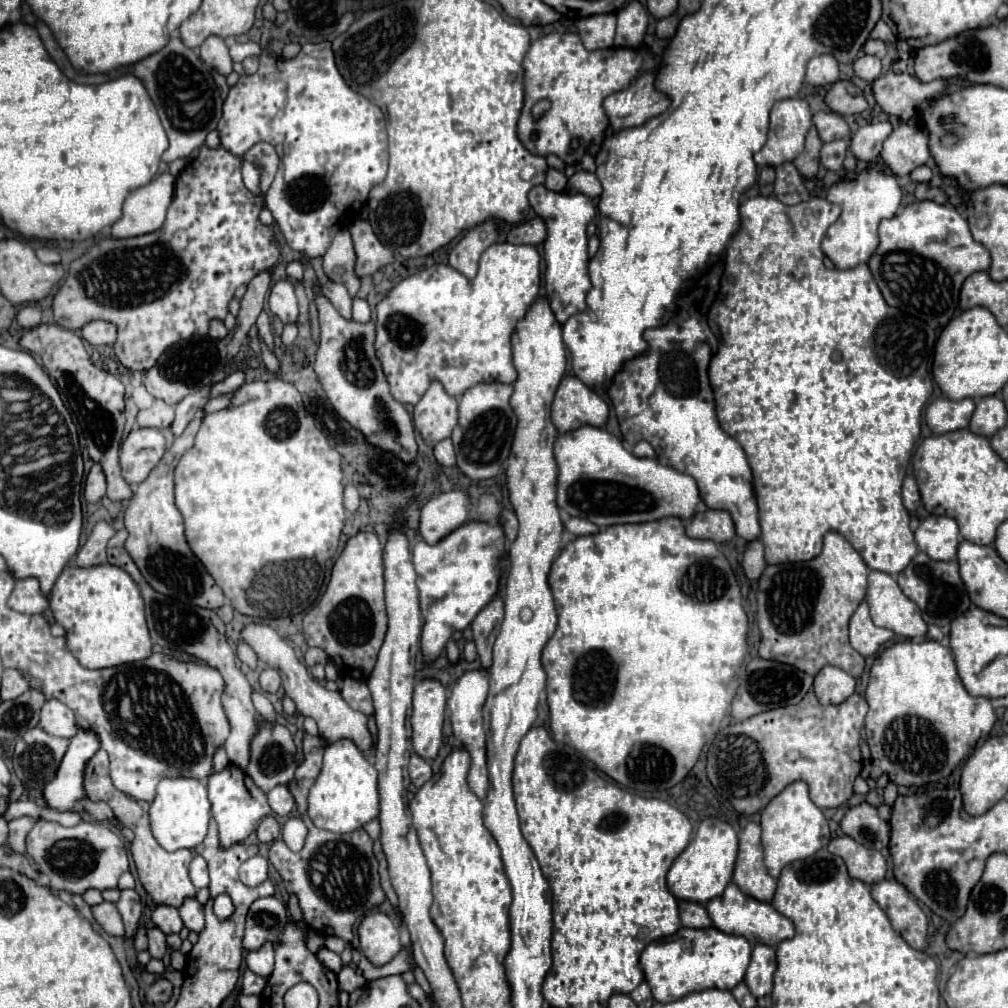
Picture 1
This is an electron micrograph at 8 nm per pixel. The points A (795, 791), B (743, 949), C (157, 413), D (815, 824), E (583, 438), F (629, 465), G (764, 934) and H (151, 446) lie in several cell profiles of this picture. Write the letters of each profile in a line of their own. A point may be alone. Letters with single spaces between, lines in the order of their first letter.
A D
B
C
E F
G
H

